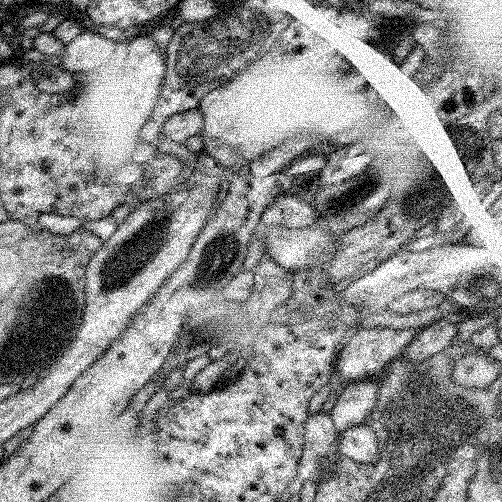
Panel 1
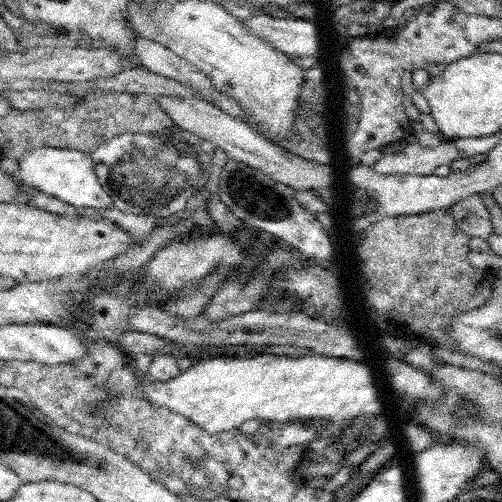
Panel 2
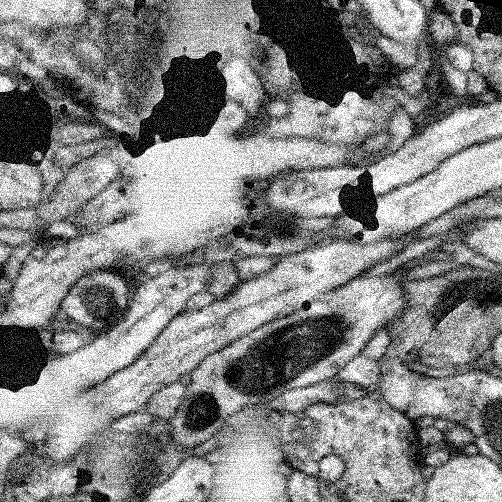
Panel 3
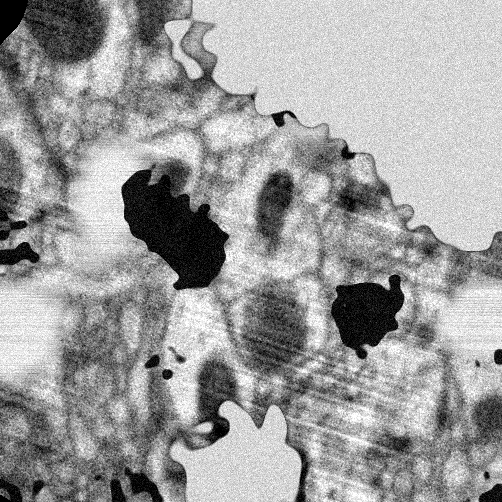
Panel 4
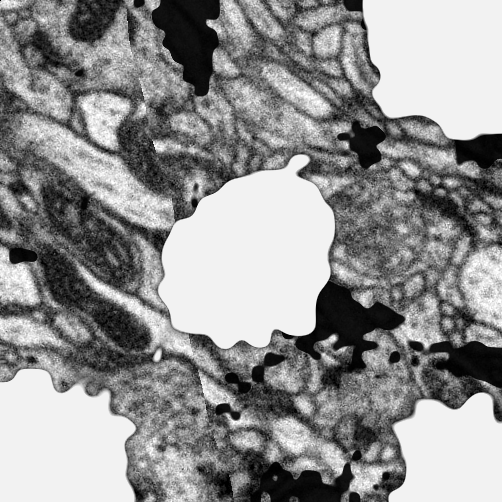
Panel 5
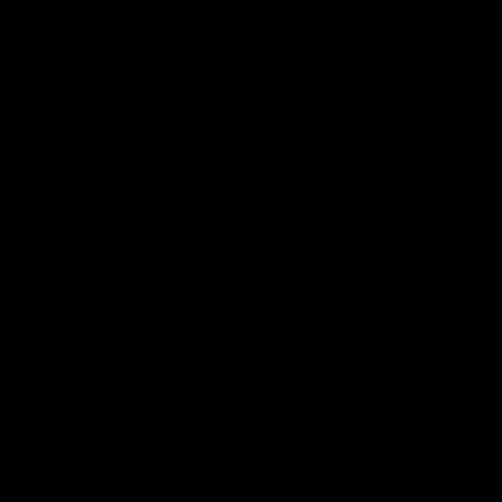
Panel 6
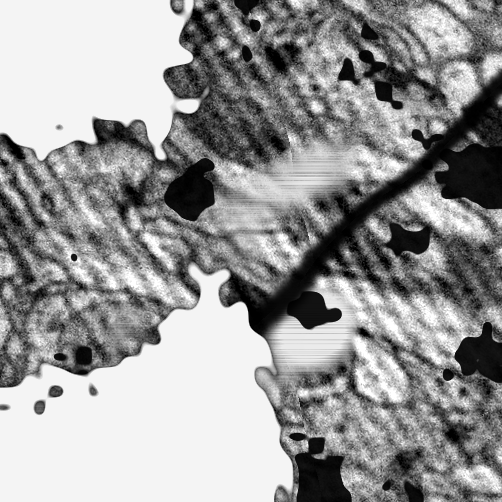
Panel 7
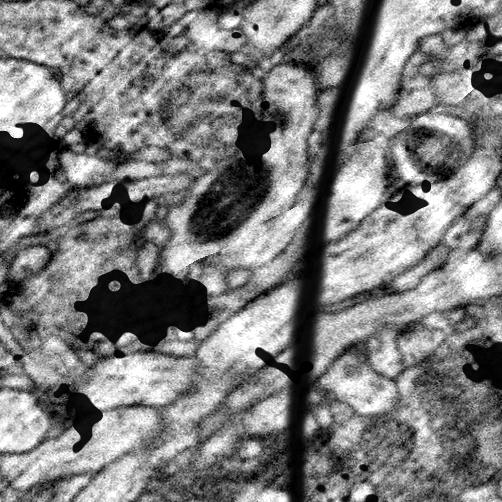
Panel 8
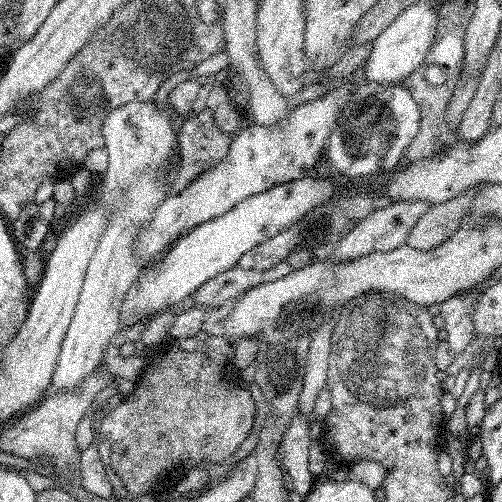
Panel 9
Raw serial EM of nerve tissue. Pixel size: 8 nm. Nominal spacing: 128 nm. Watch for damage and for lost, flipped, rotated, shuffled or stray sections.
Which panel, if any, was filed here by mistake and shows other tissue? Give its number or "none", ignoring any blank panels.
4

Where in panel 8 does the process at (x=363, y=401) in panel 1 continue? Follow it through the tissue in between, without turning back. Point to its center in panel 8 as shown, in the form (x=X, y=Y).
(x=419, y=345)

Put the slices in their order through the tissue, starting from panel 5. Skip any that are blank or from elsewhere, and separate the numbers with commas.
5, 7, 2, 9, 8, 3, 1

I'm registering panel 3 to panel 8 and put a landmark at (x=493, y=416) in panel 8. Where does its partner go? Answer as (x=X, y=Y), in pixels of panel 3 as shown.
(x=148, y=25)

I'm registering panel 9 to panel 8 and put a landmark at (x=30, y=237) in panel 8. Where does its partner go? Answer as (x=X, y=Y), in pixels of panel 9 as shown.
(x=216, y=487)

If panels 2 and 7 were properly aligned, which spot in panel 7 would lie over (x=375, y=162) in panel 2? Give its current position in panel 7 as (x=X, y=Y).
(x=64, y=280)

